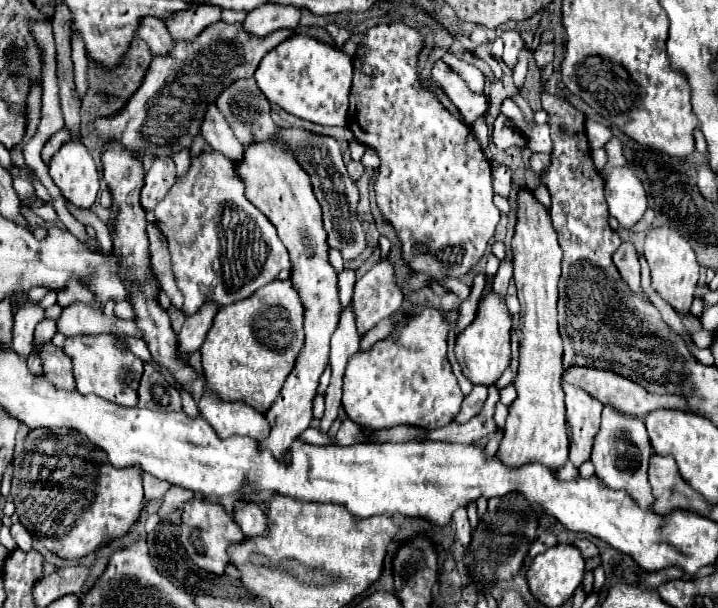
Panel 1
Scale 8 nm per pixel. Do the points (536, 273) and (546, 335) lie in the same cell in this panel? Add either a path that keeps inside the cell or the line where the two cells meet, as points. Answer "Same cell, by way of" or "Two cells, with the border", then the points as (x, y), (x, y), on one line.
Same cell, by way of (540, 304)

